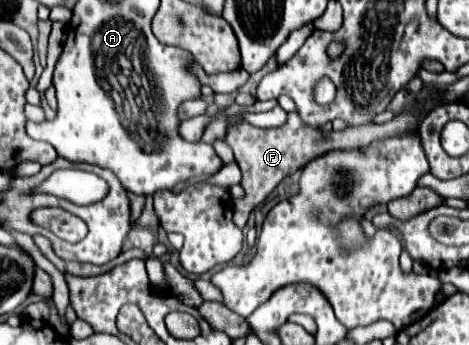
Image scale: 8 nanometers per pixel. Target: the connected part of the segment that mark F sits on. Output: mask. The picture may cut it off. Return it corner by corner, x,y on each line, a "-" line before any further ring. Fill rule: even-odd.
408,111
384,125
372,125
372,123
370,125
346,125
346,129
342,129
342,131
328,131
328,133
324,133
322,129
316,129
316,127
308,127
300,119
298,113
288,113
286,125
276,127
276,129
258,129
248,123
228,125
224,141
234,151
236,163
240,165
240,169
244,173
242,187
246,191
244,199
234,201
234,223
240,229
244,229
252,209
256,205
260,205
286,175
294,173
296,169
302,169
312,157
318,157
320,153
328,153
332,149
356,149
356,145
368,145
368,141
376,141
376,139
382,139
388,135
398,135
398,133
410,129
422,117
424,117
424,111
416,113
416,115
412,115

